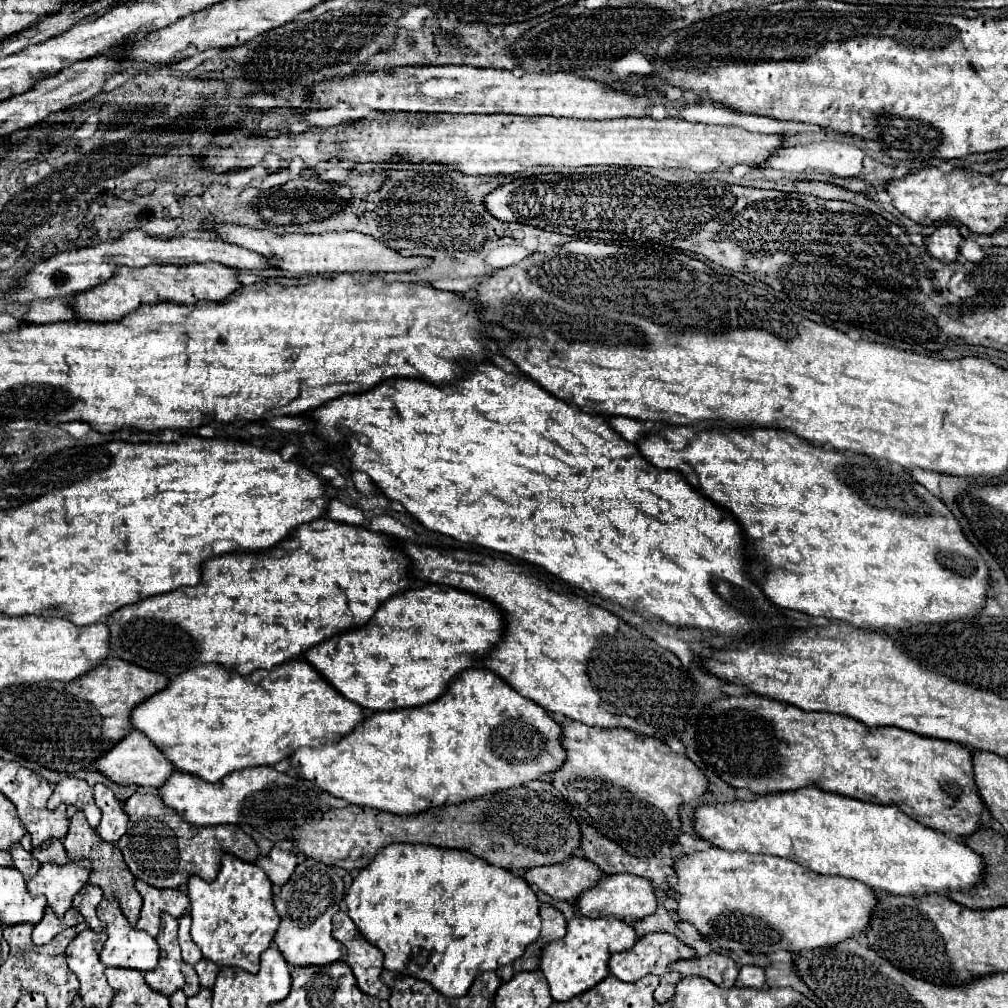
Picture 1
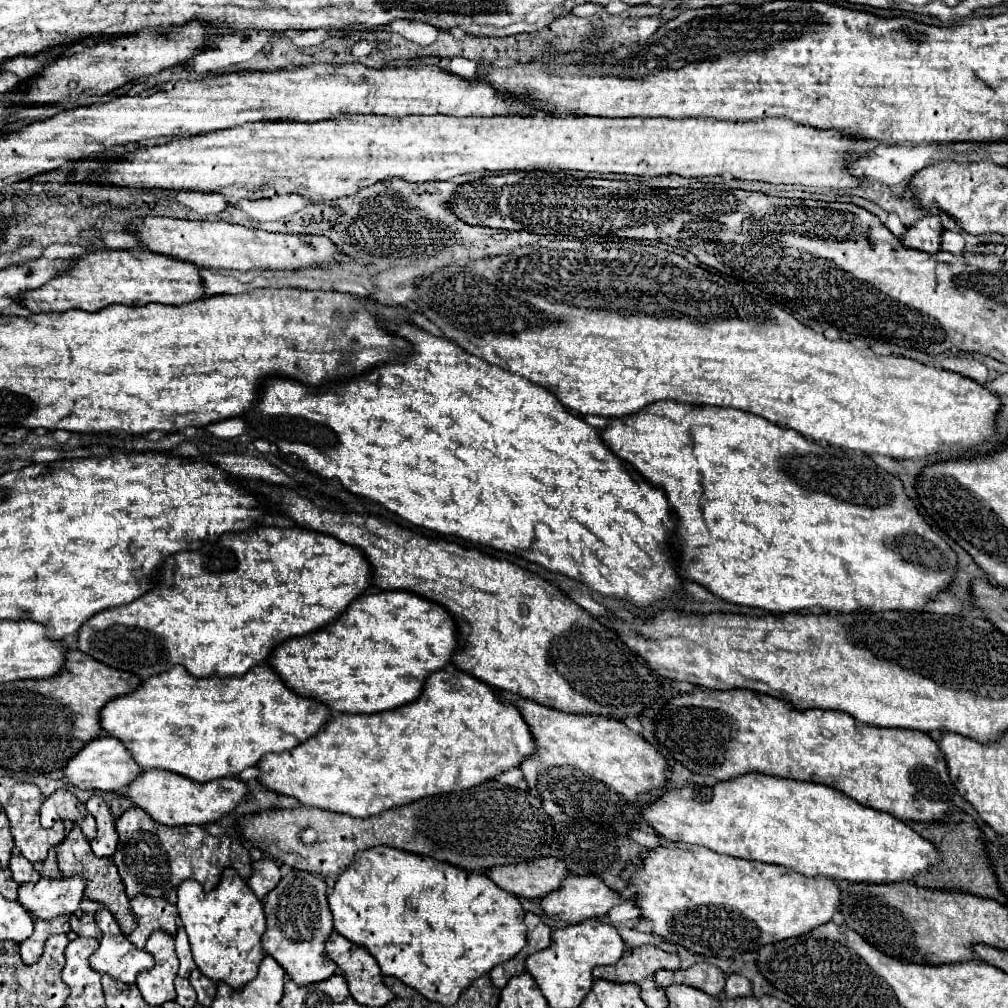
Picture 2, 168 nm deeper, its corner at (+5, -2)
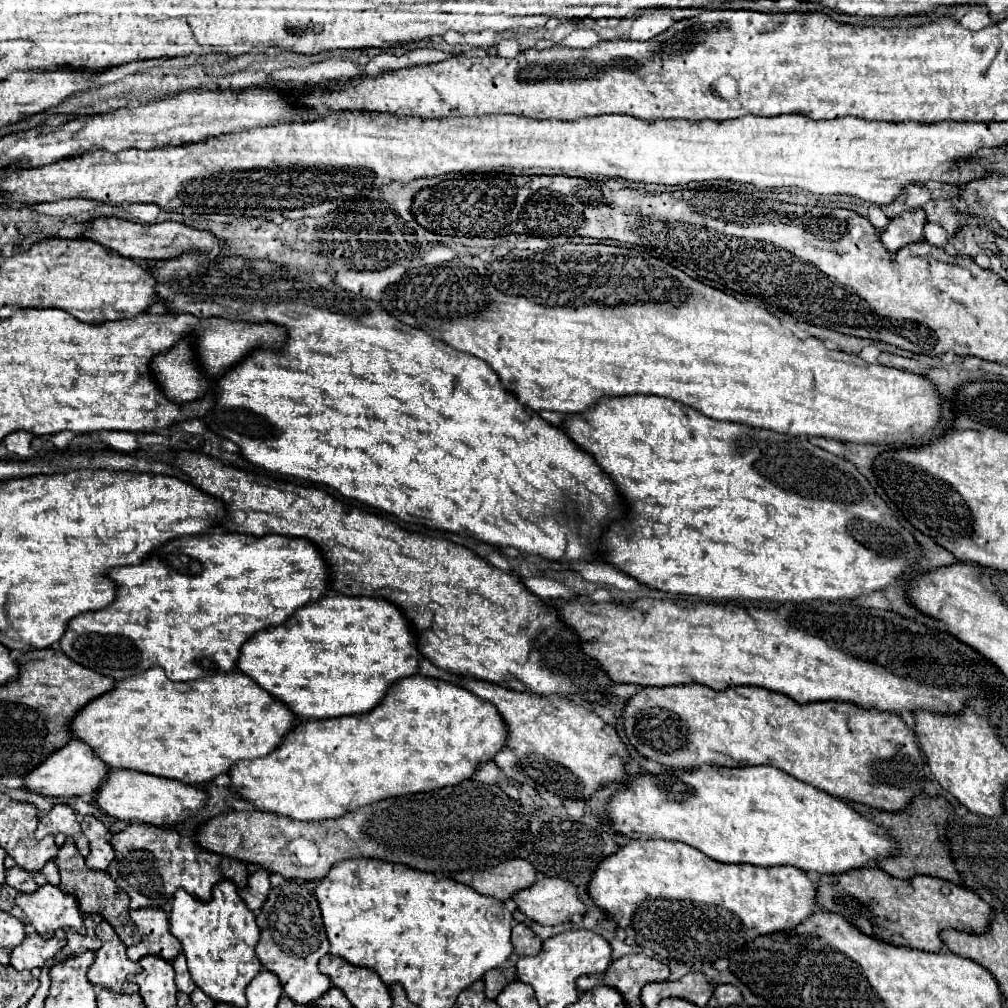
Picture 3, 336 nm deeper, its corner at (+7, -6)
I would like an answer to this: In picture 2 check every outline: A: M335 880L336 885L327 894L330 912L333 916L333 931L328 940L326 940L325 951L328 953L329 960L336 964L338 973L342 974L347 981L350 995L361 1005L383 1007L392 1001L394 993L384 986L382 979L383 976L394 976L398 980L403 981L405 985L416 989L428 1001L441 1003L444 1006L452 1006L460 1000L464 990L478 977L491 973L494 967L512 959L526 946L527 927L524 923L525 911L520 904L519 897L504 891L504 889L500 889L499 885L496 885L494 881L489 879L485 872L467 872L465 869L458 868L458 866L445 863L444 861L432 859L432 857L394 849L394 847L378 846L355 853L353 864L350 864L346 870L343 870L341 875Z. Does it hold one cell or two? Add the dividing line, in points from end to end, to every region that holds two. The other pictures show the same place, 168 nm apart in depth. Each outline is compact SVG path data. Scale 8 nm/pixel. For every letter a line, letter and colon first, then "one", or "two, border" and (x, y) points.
A: two, border (333, 930), (336, 930), (352, 942), (363, 946), (377, 962), (382, 976)

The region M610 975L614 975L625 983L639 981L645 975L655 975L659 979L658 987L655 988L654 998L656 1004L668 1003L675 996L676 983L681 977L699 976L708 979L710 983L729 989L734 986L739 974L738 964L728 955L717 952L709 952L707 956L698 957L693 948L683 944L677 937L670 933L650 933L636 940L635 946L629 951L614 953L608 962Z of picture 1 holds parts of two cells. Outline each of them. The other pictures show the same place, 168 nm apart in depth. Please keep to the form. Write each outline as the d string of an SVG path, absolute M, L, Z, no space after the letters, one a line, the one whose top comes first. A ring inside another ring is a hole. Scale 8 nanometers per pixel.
M650 933L636 940L635 946L629 951L614 953L608 962L610 975L614 975L620 981L625 983L634 983L639 981L645 975L655 975L659 979L658 987L655 988L654 998L656 1004L668 1003L675 996L676 983L680 981L680 974L668 972L668 966L677 960L694 959L696 952L693 948L683 944L677 937L670 933Z
M709 952L705 957L695 956L694 959L674 961L668 966L668 972L676 972L681 977L704 977L722 989L729 989L737 980L739 968L728 955Z

